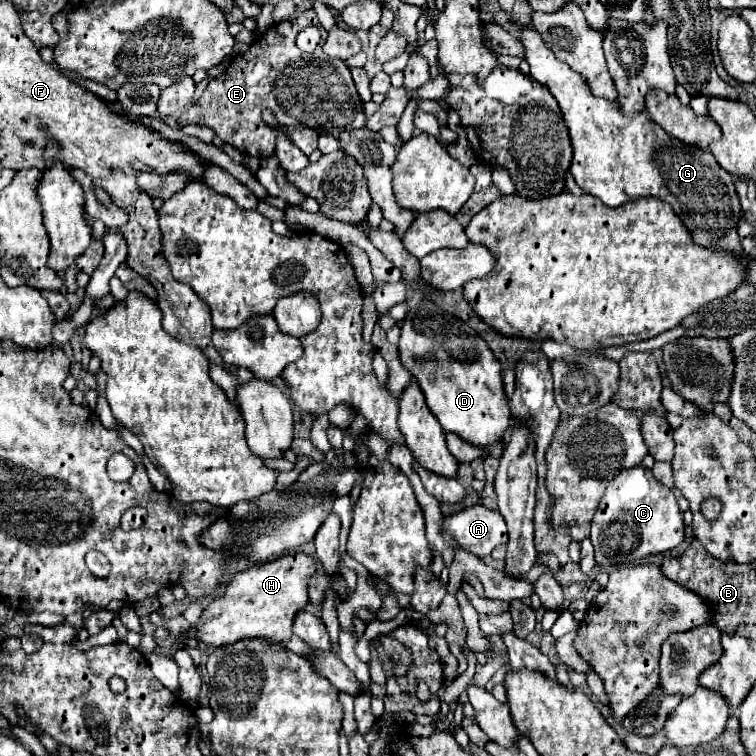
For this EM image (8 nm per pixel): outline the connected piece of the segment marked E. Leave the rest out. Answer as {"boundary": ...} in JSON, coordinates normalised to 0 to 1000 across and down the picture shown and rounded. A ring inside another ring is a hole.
{"boundary":[[[369,30],[336,52],[331,65],[315,70],[291,102],[278,104],[267,128],[238,155],[238,165],[275,165],[296,189],[341,210],[362,205],[370,173],[376,173],[402,205],[410,205],[423,179],[447,181],[452,173],[481,168],[481,139],[468,115],[463,91],[455,81],[429,73],[426,60],[413,70],[397,67],[392,62],[392,44],[397,38],[399,33]],[[349,144],[362,147],[370,173],[347,163],[344,152]]]}

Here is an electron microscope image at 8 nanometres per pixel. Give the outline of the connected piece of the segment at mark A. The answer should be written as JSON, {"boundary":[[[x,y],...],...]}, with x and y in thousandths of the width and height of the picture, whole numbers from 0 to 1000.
{"boundary":[[[638,668],[616,671],[587,684],[585,710],[595,721],[603,716],[611,726],[627,731],[630,737],[643,737],[653,724],[672,718],[667,684]]]}

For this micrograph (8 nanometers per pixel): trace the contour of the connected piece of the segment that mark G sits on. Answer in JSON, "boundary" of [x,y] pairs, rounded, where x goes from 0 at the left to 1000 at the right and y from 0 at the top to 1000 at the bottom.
{"boundary":[[[688,38],[690,57],[696,65],[696,81],[701,86],[701,99],[722,112],[730,126],[735,126],[735,134],[743,144],[746,160],[754,173],[754,187],[759,194],[759,210],[754,221],[754,231],[759,239],[770,247],[772,255],[791,261],[804,274],[820,274],[831,266],[839,266],[844,261],[868,261],[889,271],[892,282],[899,287],[905,300],[913,306],[915,316],[926,327],[937,327],[944,332],[952,332],[952,327],[960,327],[960,332],[968,332],[979,340],[984,340],[984,332],[979,327],[976,316],[976,292],[981,287],[979,266],[974,258],[974,247],[963,226],[958,226],[944,205],[939,200],[926,200],[918,194],[910,194],[899,189],[897,184],[889,184],[881,179],[876,168],[860,160],[854,144],[844,152],[825,152],[817,142],[817,136],[807,136],[804,131],[786,128],[775,112],[775,107],[749,89],[743,81],[733,75],[733,70],[720,60],[717,49],[706,38]]]}

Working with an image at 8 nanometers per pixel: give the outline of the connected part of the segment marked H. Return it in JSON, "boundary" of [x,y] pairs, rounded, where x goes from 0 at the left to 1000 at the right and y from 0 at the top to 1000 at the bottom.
{"boundary":[[[394,731],[310,758],[294,792],[280,795],[267,808],[265,821],[249,832],[249,843],[259,843],[280,856],[299,856],[333,843],[352,851],[378,851],[386,843],[389,813],[407,798],[407,769],[415,763],[415,747],[413,737]]]}

